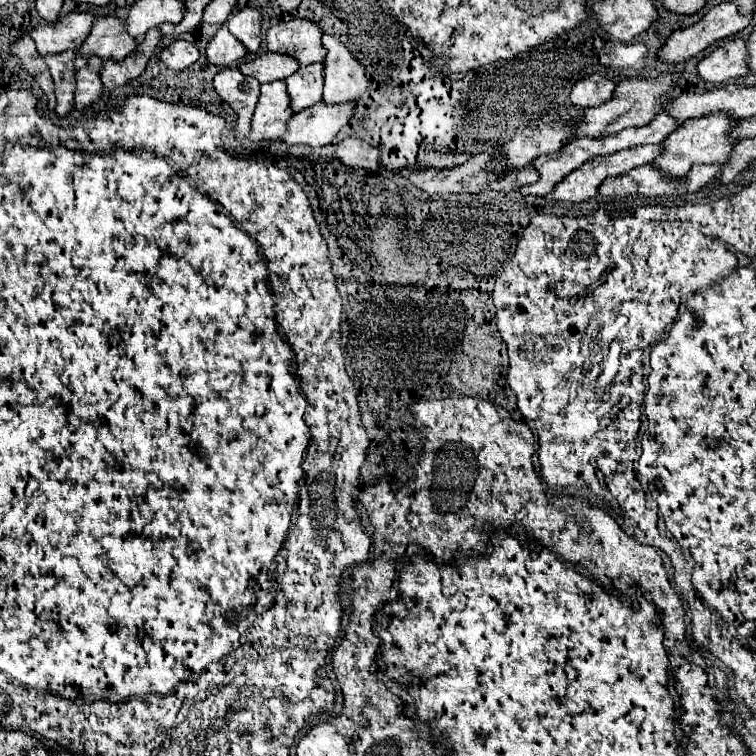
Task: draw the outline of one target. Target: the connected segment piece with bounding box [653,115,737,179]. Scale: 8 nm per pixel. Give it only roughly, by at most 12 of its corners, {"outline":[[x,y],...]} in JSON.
{"outline":[[731,115],[689,119],[653,165],[675,179],[693,163],[725,163]]}

